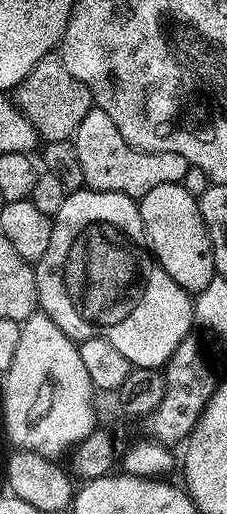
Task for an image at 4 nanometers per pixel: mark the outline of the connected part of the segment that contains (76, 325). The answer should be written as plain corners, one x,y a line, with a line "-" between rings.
87,188
71,191
66,196
62,208
58,208
58,212
53,217
50,244
46,248
46,256
42,256
39,262
35,263
34,269
36,272
36,296
39,309
43,313
48,314
50,320
54,320
54,324
58,324
58,328
62,328
62,332
66,332
68,338
75,340
77,343
85,342
91,338
110,340
110,344
114,344
114,348
118,348
118,352
122,352
122,356
126,356
126,360
130,360
133,367
167,367
168,361
172,359
178,346
184,342
185,338
193,333
193,295
179,286
160,267
160,263
157,262
152,251
148,249
148,238
144,234
144,225
142,224
142,216
140,215
140,207
137,199
126,196
122,192
102,192
101,190
89,190

